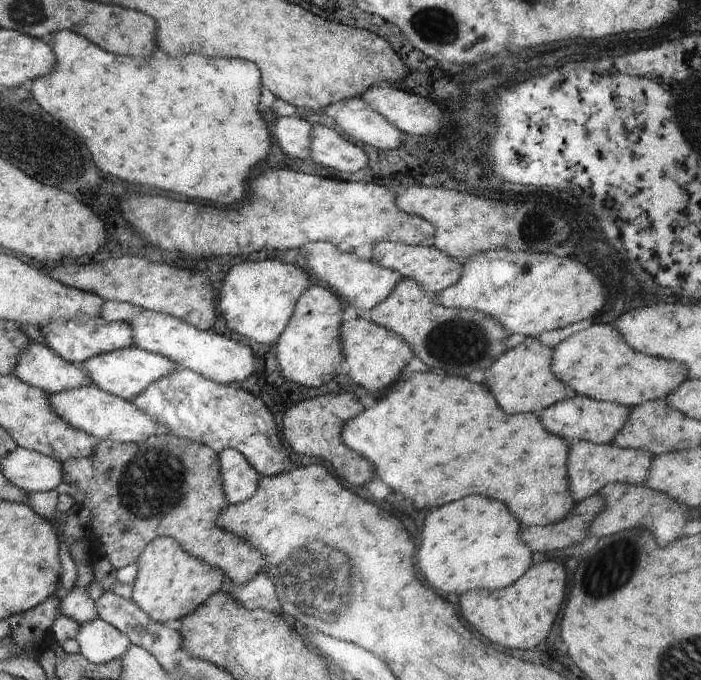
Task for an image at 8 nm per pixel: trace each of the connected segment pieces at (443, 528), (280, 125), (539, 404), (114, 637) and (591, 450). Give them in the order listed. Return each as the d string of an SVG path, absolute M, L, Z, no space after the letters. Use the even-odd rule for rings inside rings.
M468 496L450 502L424 520L418 568L424 580L446 594L466 590L500 590L516 582L532 564L532 550L520 540L520 524L502 502Z
M278 118L274 138L282 152L294 158L310 157L310 131L313 126L300 118Z
M526 338L516 348L502 354L488 370L485 370L486 388L494 394L498 406L506 414L516 412L536 412L548 408L564 398L572 398L574 392L566 388L560 380L556 380L550 372L552 350L542 346L536 338Z
M100 617L79 626L75 640L80 646L80 653L88 662L104 664L122 658L132 644L120 630Z
M572 442L568 454L568 480L574 502L594 496L607 484L643 485L646 482L648 466L655 456L644 450L620 448L616 444L592 444L592 442Z

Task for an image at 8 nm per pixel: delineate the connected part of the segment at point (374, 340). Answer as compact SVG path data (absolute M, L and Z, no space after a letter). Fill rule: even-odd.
M362 317L349 322L343 321L340 340L344 350L344 371L350 380L368 390L384 390L390 382L395 382L404 368L409 366L408 362L414 358L412 348L408 346L408 342L404 342L400 334Z

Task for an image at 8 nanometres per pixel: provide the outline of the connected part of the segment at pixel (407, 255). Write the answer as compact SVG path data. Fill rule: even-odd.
M380 242L372 248L374 262L380 262L380 266L390 270L396 270L404 279L412 279L424 288L424 292L430 296L436 296L444 292L449 286L454 286L462 276L462 265L452 260L448 254L432 246L405 245L399 242Z

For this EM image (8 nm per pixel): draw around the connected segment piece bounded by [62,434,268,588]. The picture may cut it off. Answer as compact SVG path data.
M172 434L152 435L136 443L100 439L100 442L96 443L94 454L70 458L62 463L62 482L74 484L84 494L84 501L79 504L90 510L90 534L96 532L90 538L102 540L103 552L90 552L87 555L90 556L88 562L93 568L96 562L94 558L106 558L117 571L128 564L138 562L145 545L150 544L152 540L168 537L174 538L184 552L194 554L210 566L218 566L238 588L256 578L260 572L268 572L266 558L262 558L250 542L216 524L220 512L230 506L230 502L226 498L220 478L220 454L200 442L179 439Z

